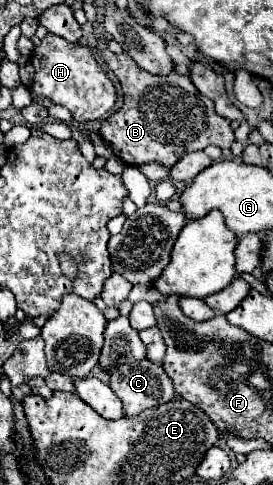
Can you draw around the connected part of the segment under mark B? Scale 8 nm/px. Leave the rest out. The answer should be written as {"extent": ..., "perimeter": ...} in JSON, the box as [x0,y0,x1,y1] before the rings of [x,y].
{"extent":[95,35,235,169],"perimeter":[[[101,35],[95,47],[97,55],[115,73],[123,91],[123,105],[101,123],[99,135],[125,165],[159,163],[171,169],[183,153],[217,145],[229,149],[235,141],[229,121],[215,113],[213,101],[201,95],[187,75],[151,75],[135,65],[129,55],[115,55],[107,49],[107,37]]]}

